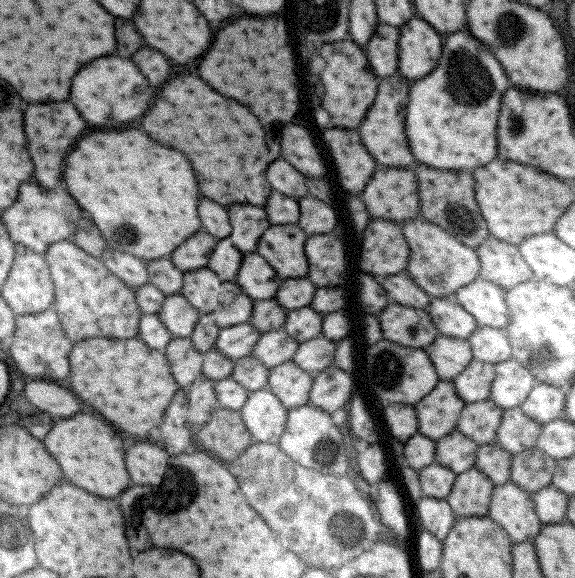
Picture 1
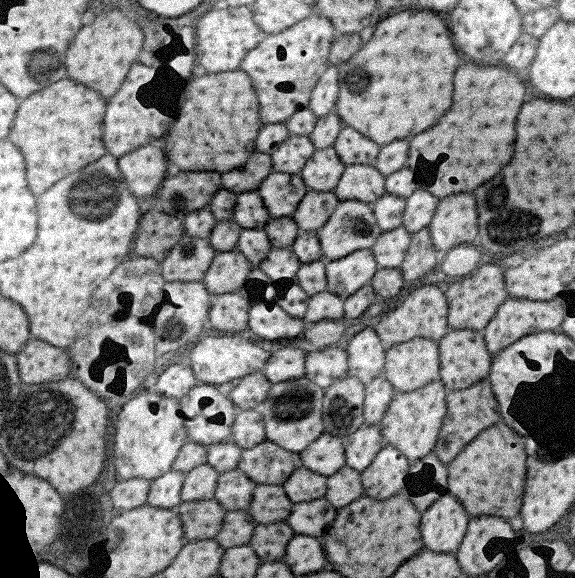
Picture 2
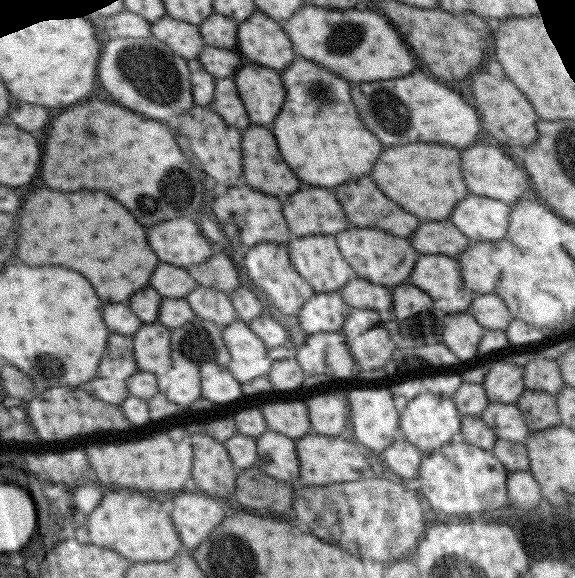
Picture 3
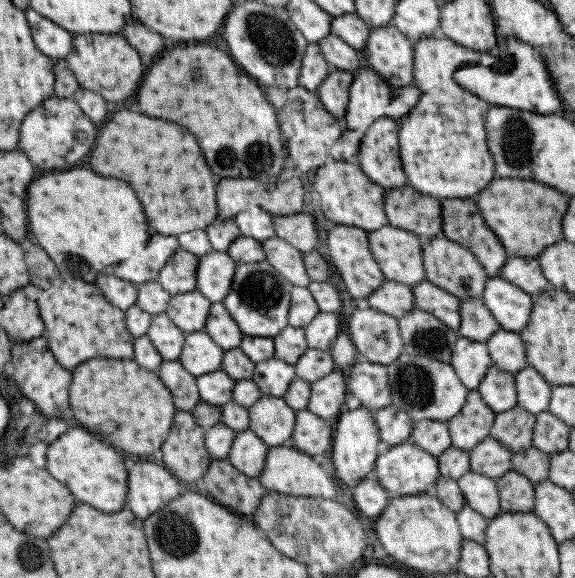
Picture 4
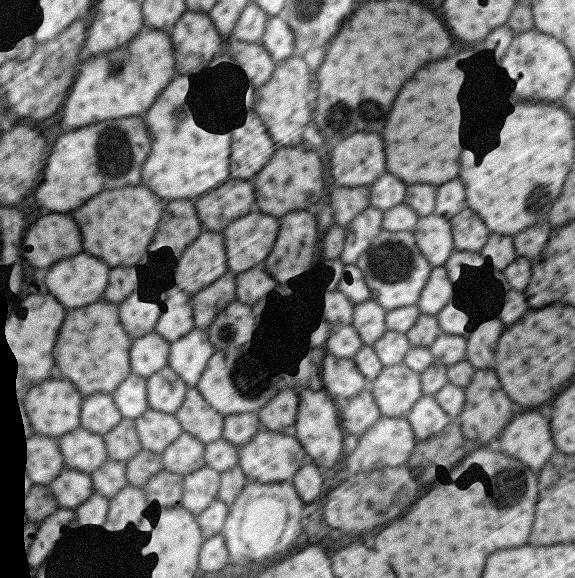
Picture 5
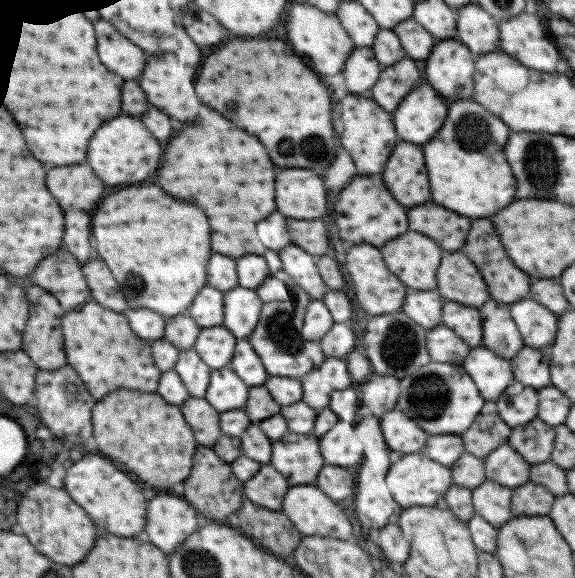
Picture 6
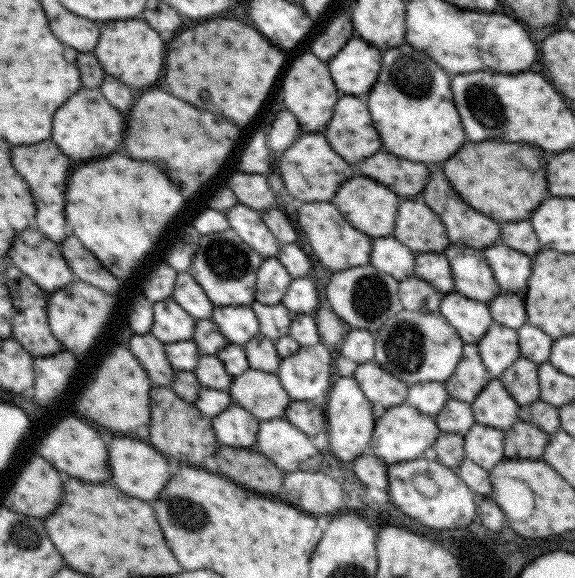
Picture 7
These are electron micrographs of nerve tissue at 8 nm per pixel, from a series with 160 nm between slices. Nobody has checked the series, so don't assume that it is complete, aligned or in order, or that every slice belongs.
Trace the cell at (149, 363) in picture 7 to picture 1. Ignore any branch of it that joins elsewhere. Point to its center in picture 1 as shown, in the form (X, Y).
(188, 364)

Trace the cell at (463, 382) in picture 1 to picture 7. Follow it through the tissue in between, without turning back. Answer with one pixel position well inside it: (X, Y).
(498, 348)

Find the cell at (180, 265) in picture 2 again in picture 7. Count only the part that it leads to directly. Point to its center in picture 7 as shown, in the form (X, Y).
(238, 427)

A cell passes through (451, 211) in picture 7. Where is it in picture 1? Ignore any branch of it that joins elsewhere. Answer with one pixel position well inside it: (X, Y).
(447, 198)

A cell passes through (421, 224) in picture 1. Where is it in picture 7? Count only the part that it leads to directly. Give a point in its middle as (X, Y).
(421, 231)

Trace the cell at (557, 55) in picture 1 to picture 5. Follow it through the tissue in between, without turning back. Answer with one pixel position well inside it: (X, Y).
(123, 83)

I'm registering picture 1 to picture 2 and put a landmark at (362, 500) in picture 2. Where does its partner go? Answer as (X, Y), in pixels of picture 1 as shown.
(506, 331)

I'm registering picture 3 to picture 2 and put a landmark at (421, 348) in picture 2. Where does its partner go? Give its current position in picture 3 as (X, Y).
(308, 257)

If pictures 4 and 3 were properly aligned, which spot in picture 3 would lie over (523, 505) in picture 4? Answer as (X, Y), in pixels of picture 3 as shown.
(549, 417)

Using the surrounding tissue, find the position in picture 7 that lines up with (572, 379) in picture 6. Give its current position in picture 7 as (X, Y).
(551, 317)

